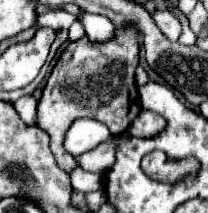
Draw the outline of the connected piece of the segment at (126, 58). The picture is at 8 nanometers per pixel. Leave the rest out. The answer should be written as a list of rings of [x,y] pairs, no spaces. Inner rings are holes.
[[[118,30],[118,38],[104,44],[80,38],[76,42],[70,42],[60,54],[52,74],[48,76],[42,98],[38,100],[36,124],[48,132],[50,148],[58,158],[62,170],[70,172],[74,166],[78,166],[75,157],[70,156],[63,146],[64,132],[74,120],[92,118],[106,124],[112,134],[124,134],[132,120],[140,114],[138,90],[134,80],[134,70],[138,66],[136,38],[136,30]]]

